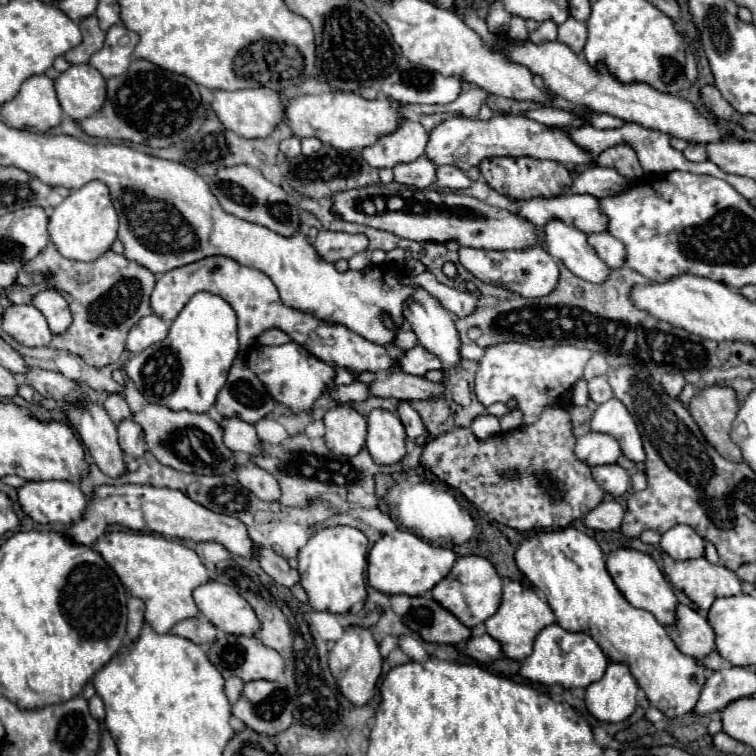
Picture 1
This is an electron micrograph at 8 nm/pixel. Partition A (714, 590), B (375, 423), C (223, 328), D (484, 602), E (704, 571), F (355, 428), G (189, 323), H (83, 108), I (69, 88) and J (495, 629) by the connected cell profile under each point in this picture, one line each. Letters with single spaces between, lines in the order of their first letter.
A E
B
C G
D
F
H I
J

